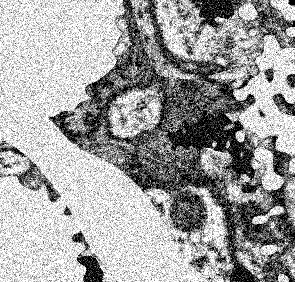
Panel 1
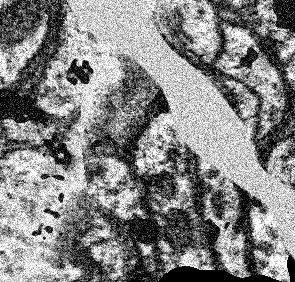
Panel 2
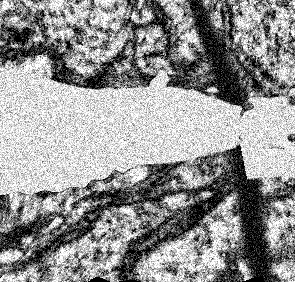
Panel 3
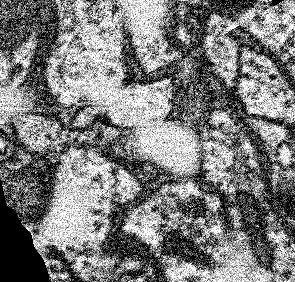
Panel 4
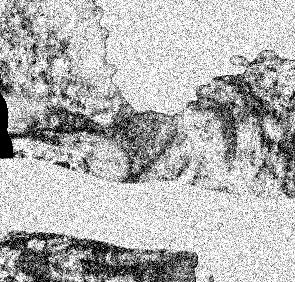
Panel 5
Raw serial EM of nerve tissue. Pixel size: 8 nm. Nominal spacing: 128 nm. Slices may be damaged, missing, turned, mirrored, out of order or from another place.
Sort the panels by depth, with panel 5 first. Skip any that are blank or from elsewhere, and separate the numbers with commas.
5, 3, 2, 4, 1

